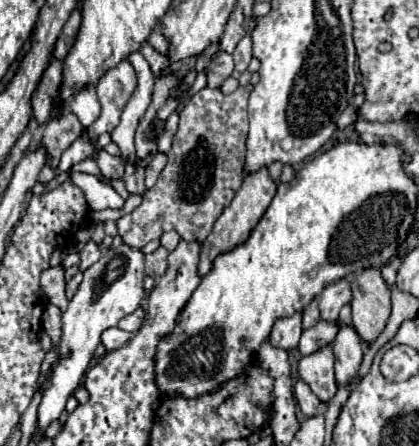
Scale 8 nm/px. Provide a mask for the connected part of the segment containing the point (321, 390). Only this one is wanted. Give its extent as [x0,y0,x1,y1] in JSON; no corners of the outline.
[298,345,336,403]

